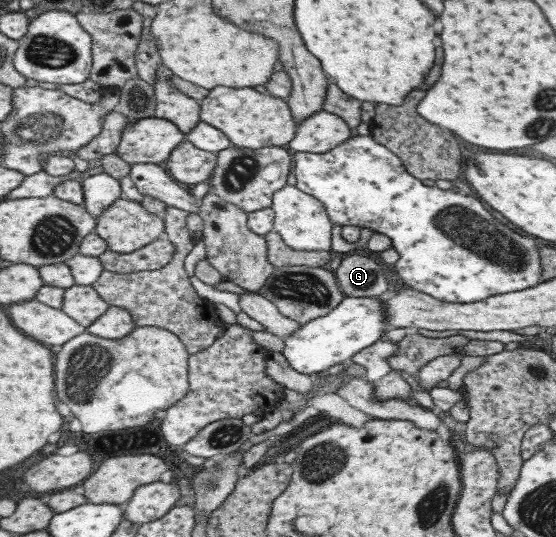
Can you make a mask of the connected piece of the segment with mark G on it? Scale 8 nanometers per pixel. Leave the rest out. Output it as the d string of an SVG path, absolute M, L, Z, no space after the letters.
M349 253L342 256L338 267L334 270L334 277L344 297L377 298L388 288L389 278L382 273L382 268L381 262L373 261L370 256Z

